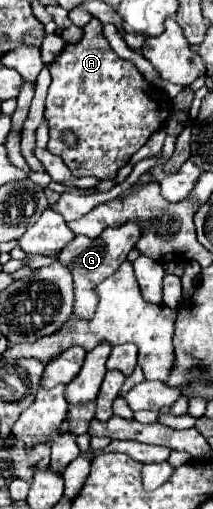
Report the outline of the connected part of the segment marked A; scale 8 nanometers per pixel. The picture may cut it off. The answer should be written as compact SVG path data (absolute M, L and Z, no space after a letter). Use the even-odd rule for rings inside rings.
M93 18L83 30L85 30L83 40L77 42L77 44L67 44L65 50L59 54L59 58L49 66L49 70L51 70L51 86L49 86L45 104L45 118L47 122L49 122L49 152L61 156L63 162L67 164L67 168L69 168L71 172L75 172L77 178L79 178L79 176L95 176L95 178L99 178L99 180L105 180L105 178L111 178L111 180L113 180L113 178L117 176L117 170L119 170L123 164L129 162L129 158L149 140L149 136L151 136L157 128L161 128L163 122L167 122L167 118L169 118L169 114L171 114L171 108L169 108L169 112L167 112L167 94L165 94L161 88L157 88L157 92L155 92L155 88L139 74L139 70L135 68L135 64L119 58L119 56L111 50L111 46L107 44L107 38L103 36L103 26L101 26L99 20ZM65 130L71 130L71 132L75 134L77 142L75 142L73 146L63 144L63 132L65 132Z

